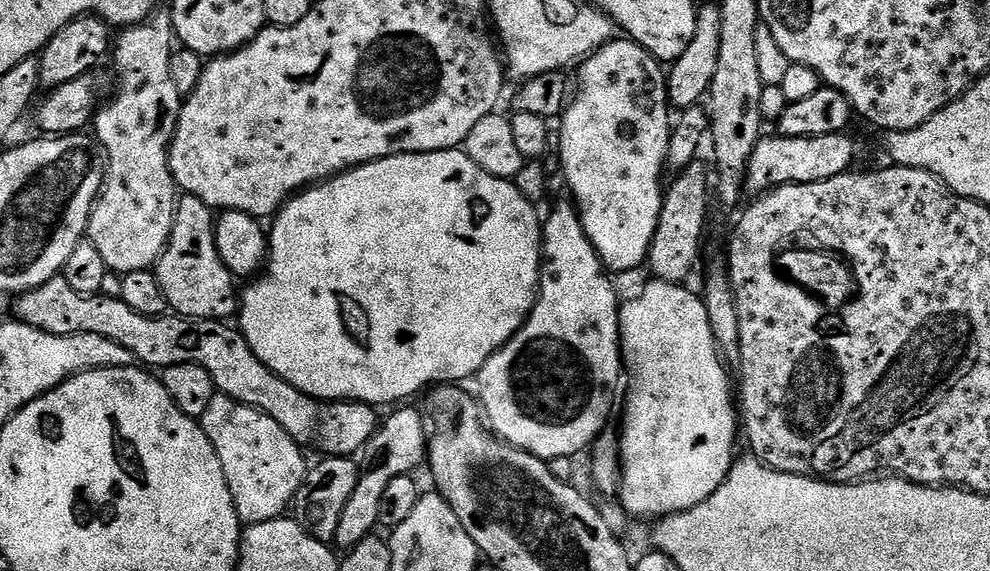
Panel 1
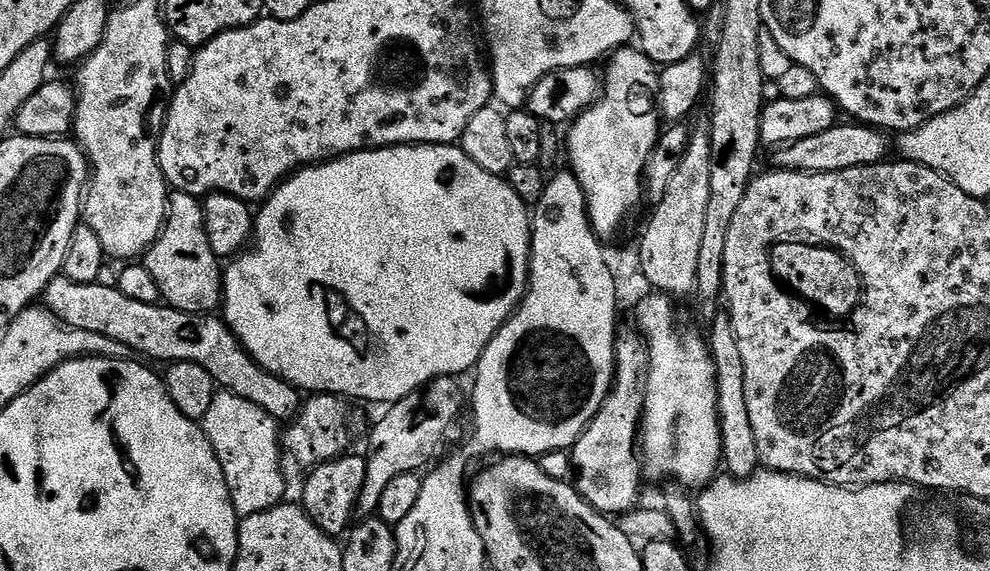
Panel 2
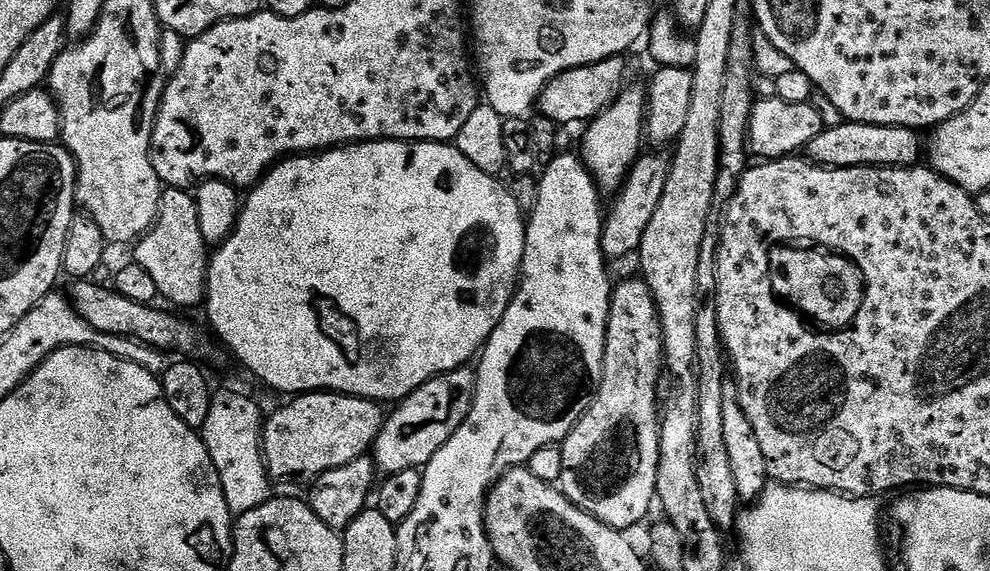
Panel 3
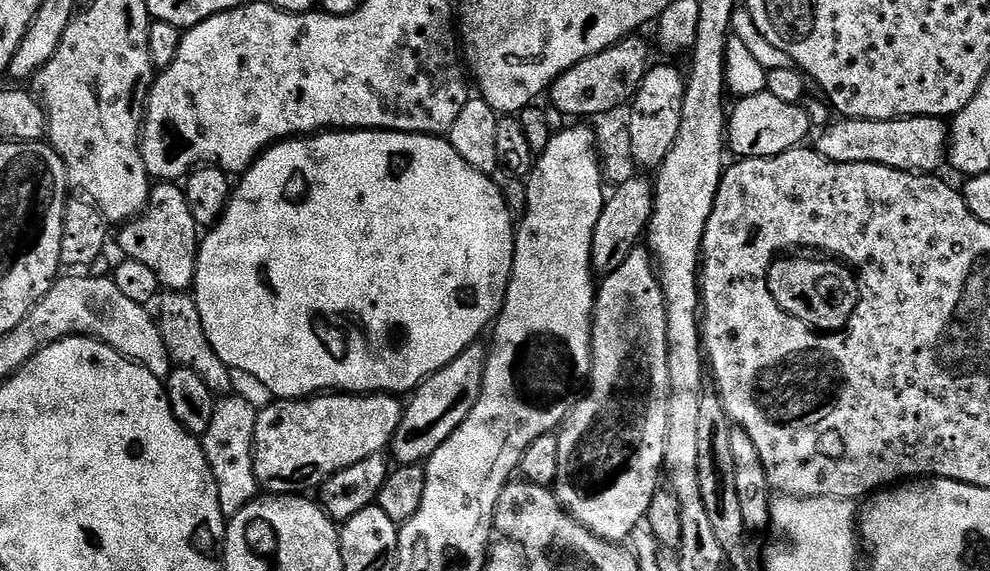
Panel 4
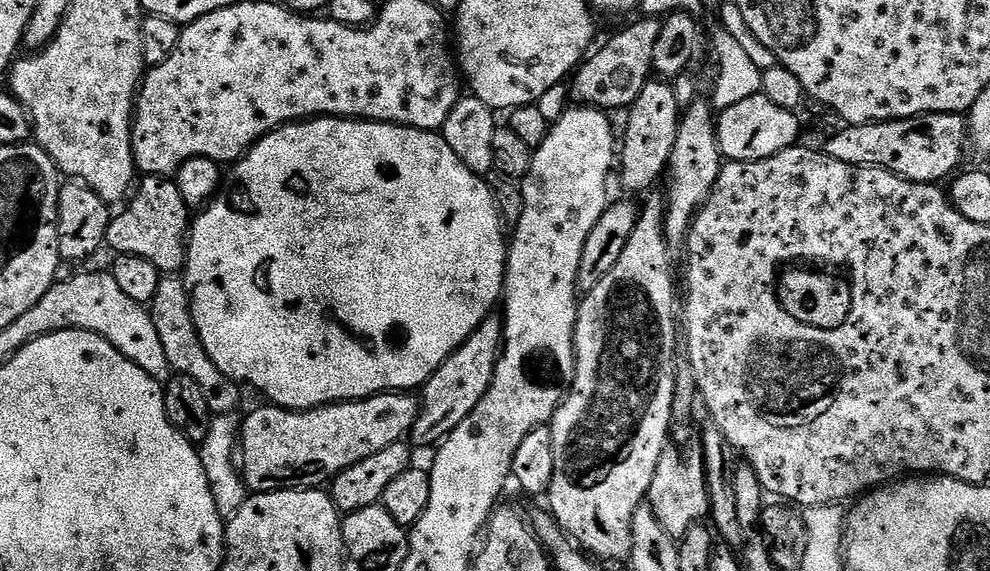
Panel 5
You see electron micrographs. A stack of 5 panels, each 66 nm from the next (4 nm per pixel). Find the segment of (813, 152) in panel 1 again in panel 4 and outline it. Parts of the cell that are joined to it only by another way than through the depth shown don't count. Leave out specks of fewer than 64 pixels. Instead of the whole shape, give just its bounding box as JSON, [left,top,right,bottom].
[818,116,950,174]

